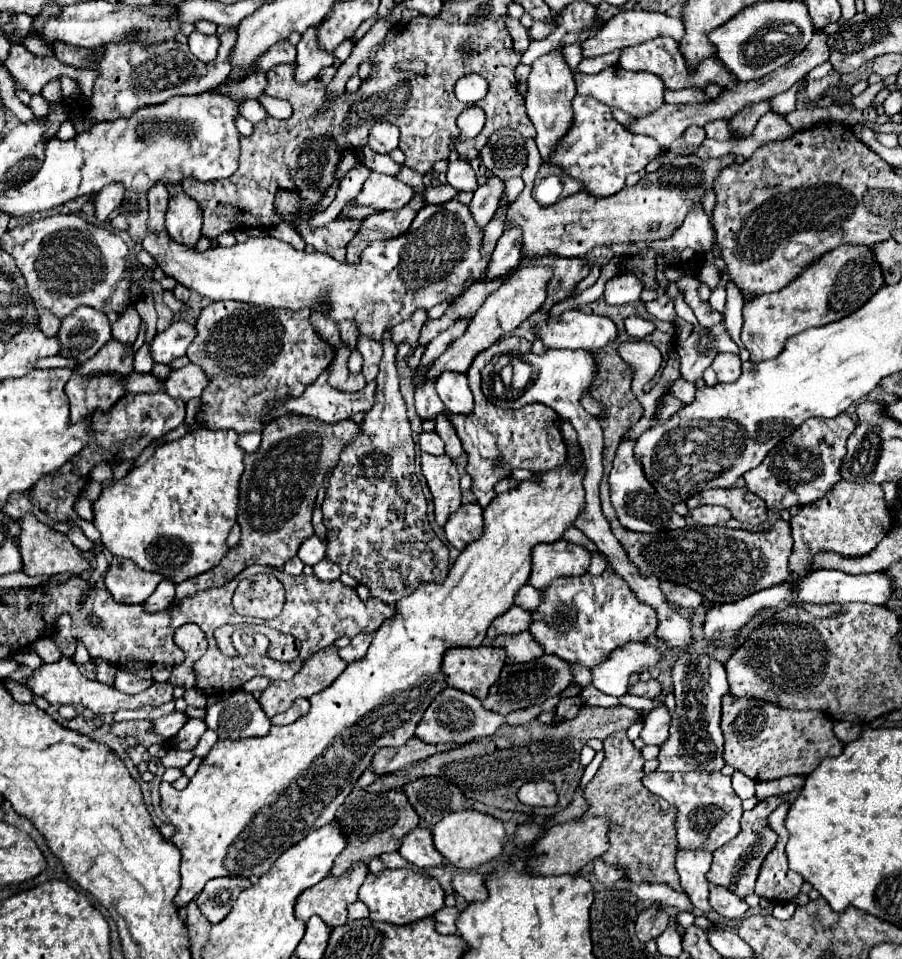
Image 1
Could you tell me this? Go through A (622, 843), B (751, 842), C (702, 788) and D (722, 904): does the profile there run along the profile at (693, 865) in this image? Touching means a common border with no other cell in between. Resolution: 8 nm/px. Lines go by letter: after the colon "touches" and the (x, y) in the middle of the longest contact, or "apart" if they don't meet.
A: touches (677, 871)
B: touches (708, 870)
C: touches (696, 848)
D: touches (707, 898)

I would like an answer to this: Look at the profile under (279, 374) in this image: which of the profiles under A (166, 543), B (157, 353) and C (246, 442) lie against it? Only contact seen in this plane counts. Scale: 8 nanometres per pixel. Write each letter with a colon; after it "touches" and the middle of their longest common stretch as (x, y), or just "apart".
A: touches (219, 428)
B: touches (192, 340)
C: touches (250, 431)

